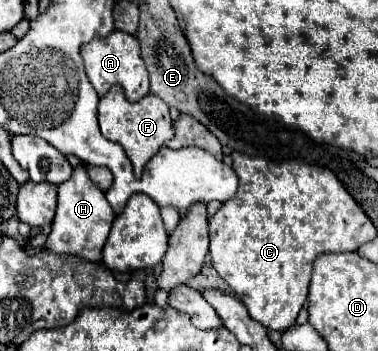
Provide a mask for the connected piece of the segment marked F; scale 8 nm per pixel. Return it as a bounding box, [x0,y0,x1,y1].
[97,86,173,176]

